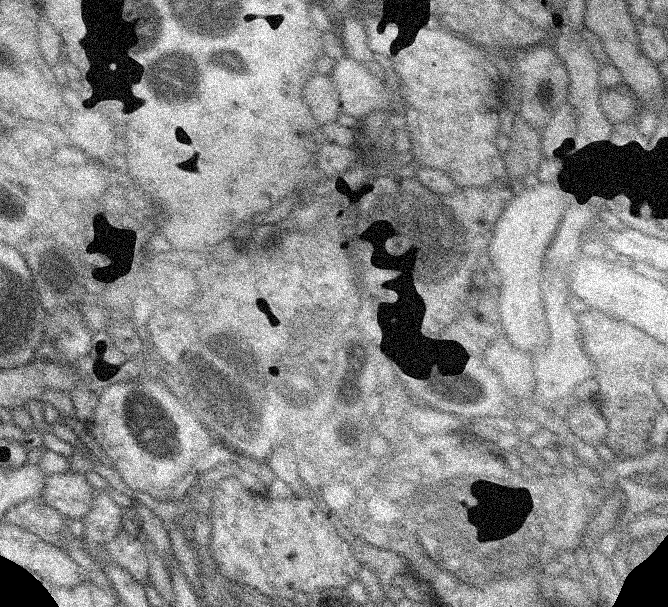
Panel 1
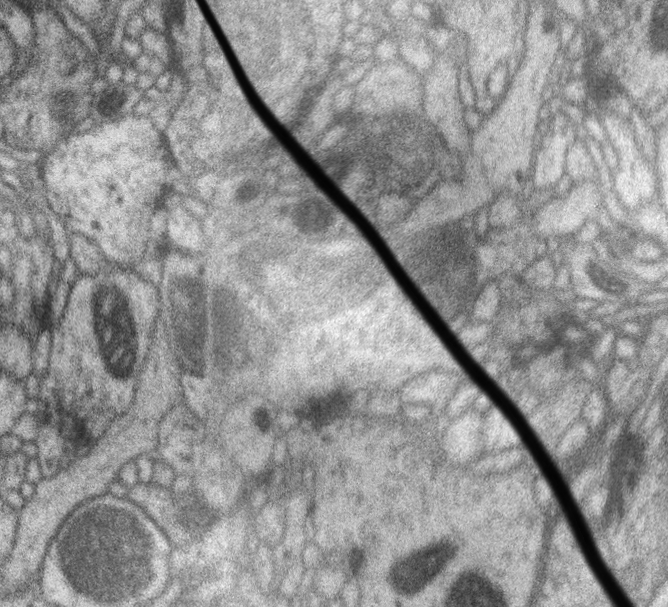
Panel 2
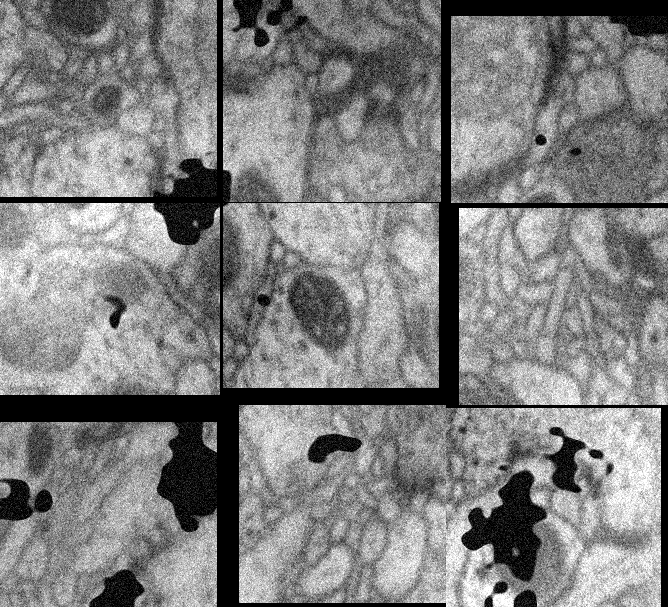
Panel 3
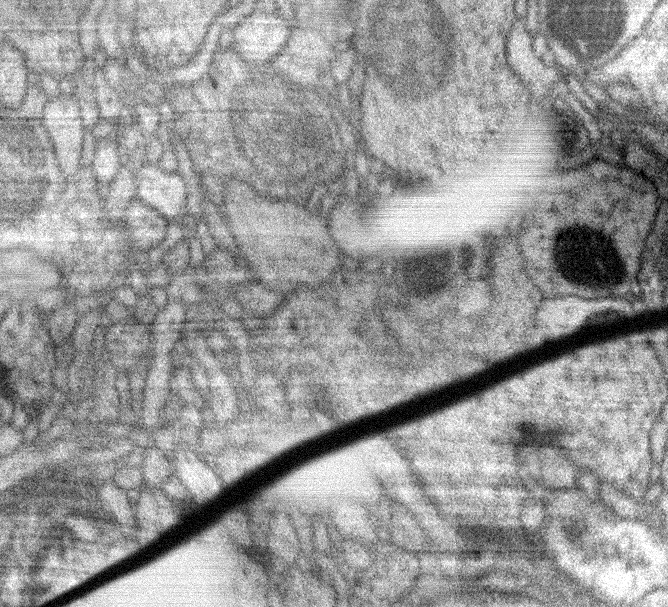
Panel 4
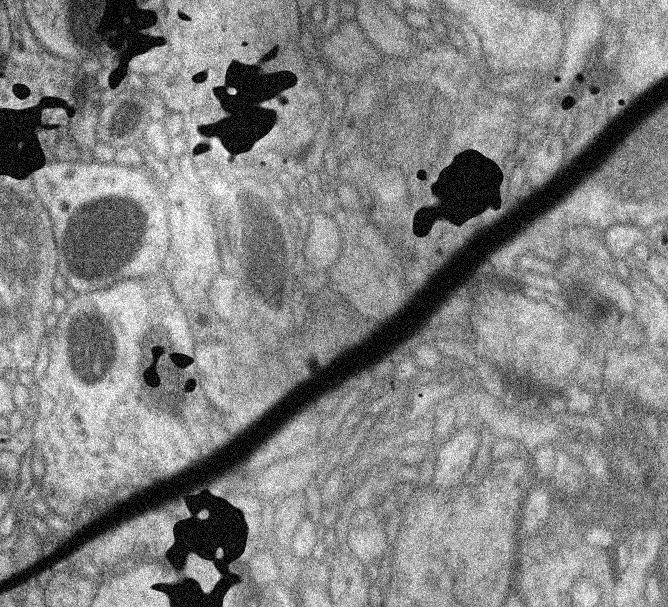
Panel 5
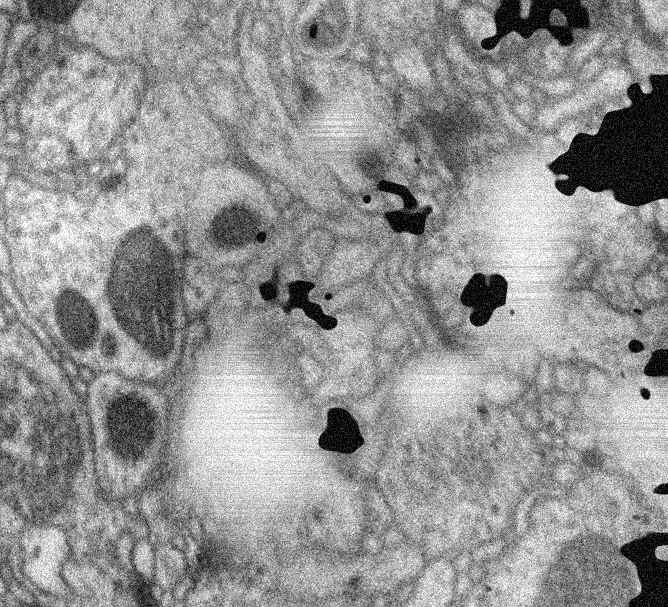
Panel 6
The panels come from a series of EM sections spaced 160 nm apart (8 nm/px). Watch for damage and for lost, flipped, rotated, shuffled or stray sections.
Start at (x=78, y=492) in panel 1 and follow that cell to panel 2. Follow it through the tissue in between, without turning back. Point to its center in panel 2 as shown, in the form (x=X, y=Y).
(x=4, y=402)

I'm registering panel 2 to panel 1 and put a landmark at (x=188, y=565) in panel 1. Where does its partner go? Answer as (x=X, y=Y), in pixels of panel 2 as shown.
(x=39, y=221)

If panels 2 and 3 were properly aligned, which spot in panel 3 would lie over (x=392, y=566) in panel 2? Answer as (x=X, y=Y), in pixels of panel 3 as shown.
(x=167, y=583)

